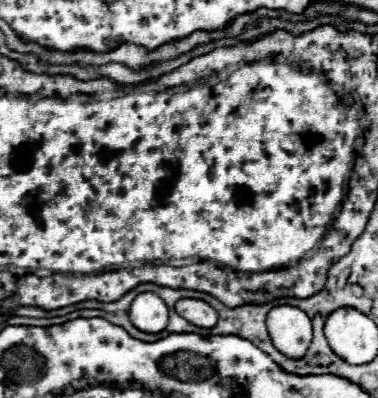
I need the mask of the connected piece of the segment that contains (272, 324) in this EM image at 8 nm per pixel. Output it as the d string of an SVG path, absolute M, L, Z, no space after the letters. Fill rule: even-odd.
M276 306L266 318L272 344L290 358L302 358L312 342L310 318L296 306Z

